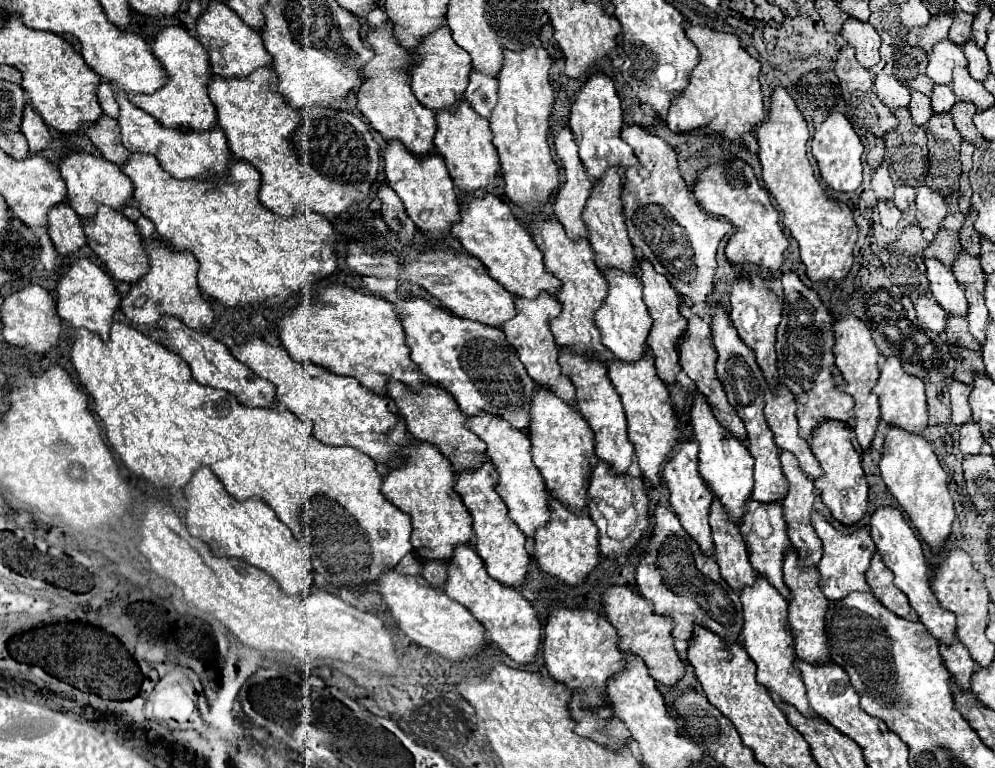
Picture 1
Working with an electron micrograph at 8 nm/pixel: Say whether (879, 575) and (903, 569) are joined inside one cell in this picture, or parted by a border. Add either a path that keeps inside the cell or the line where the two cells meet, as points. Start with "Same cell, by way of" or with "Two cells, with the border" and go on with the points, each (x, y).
Two cells, with the border (876, 551), (880, 554), (883, 564), (894, 575), (894, 585), (904, 592), (911, 608), (919, 615), (919, 621)

